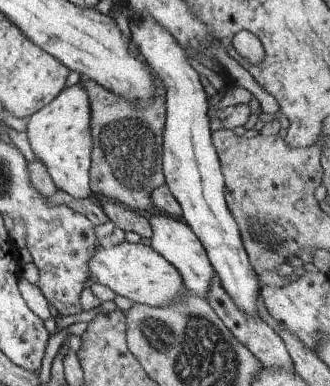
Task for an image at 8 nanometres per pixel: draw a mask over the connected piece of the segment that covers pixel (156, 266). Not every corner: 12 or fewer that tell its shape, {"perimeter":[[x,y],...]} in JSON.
{"perimeter":[[99,244],[89,283],[162,308],[190,292],[157,250]]}

